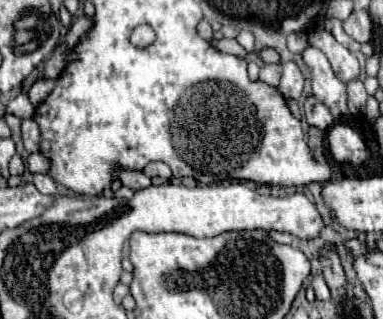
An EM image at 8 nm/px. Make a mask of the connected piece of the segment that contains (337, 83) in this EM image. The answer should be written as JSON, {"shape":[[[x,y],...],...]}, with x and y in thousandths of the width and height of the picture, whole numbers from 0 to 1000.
{"shape":[[[799,147],[783,172],[799,210],[809,216],[809,248],[815,248],[815,279],[820,279],[825,310],[846,323],[867,348],[872,367],[903,361],[909,354],[903,260],[877,241],[851,172],[825,147]]]}

